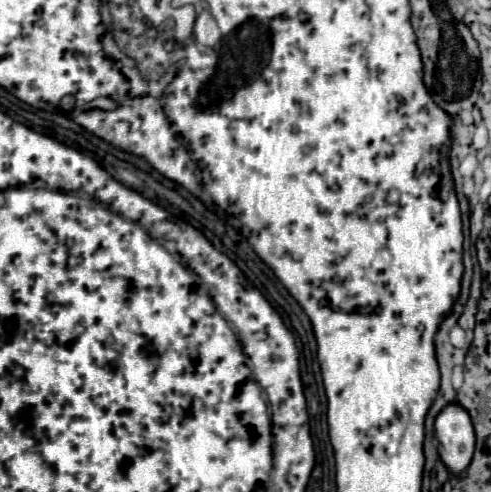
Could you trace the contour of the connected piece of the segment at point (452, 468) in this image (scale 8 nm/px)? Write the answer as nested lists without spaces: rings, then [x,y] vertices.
[[[449,404],[435,420],[439,458],[453,476],[461,476],[475,450],[475,432],[469,414],[459,404]]]

